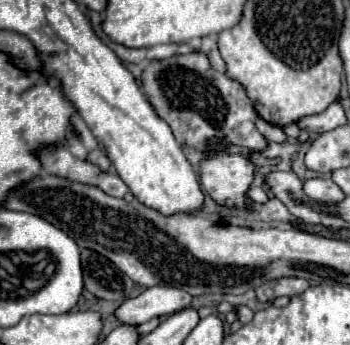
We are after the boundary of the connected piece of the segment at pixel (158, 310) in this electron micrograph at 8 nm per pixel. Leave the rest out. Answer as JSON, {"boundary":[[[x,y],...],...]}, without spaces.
{"boundary":[[[151,287],[145,289],[139,297],[127,299],[119,309],[117,317],[119,321],[127,325],[145,323],[153,317],[167,317],[173,315],[185,307],[189,307],[193,297],[177,287]]]}

